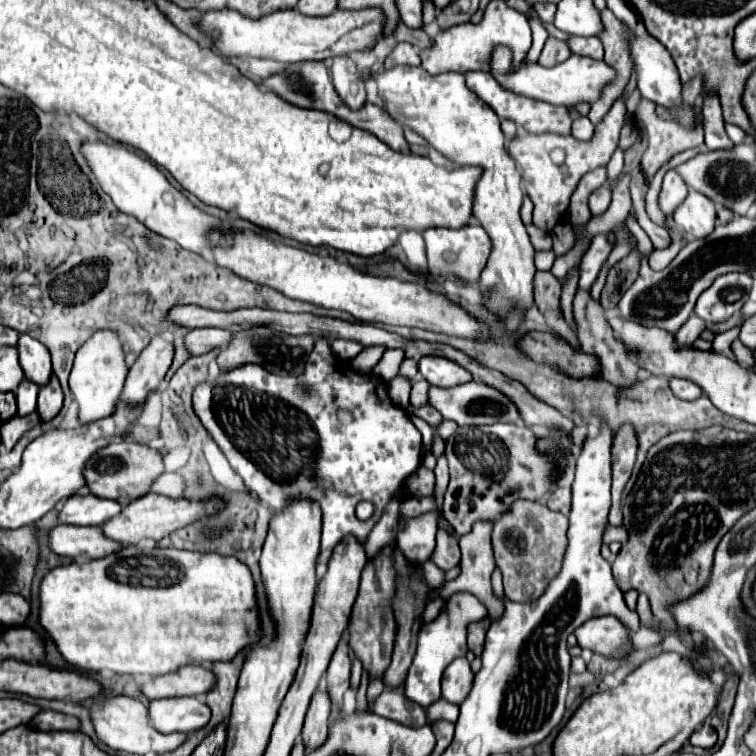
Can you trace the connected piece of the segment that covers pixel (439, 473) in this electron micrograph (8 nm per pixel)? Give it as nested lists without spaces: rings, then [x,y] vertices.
[[[439,455],[439,457],[437,457],[435,477],[437,477],[437,489],[435,489],[435,495],[439,497],[439,501],[443,501],[443,493],[445,493],[447,483],[449,483],[449,467],[447,467],[447,457],[445,457],[445,455]]]

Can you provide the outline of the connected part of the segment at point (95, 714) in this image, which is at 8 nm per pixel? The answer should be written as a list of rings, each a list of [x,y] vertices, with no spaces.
[[[107,697],[107,699],[99,699],[95,703],[99,705],[99,711],[91,711],[95,731],[97,731],[99,739],[115,751],[139,753],[139,755],[145,755],[149,751],[169,753],[169,751],[175,751],[179,745],[183,745],[187,741],[187,733],[171,733],[171,735],[159,733],[151,725],[149,711],[141,701],[135,701],[135,699],[129,699],[129,697]]]

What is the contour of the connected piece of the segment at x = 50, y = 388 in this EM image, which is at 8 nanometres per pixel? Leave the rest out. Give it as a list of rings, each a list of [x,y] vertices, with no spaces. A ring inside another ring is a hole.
[[[51,377],[51,381],[47,385],[43,385],[39,391],[37,413],[39,413],[41,421],[51,421],[59,413],[61,405],[63,405],[63,391],[61,391],[59,379]]]

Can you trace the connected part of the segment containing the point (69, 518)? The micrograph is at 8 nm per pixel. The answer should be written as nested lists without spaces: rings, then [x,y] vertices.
[[[71,495],[61,511],[59,521],[69,525],[103,525],[121,513],[121,505],[113,499],[101,499],[97,495]]]

